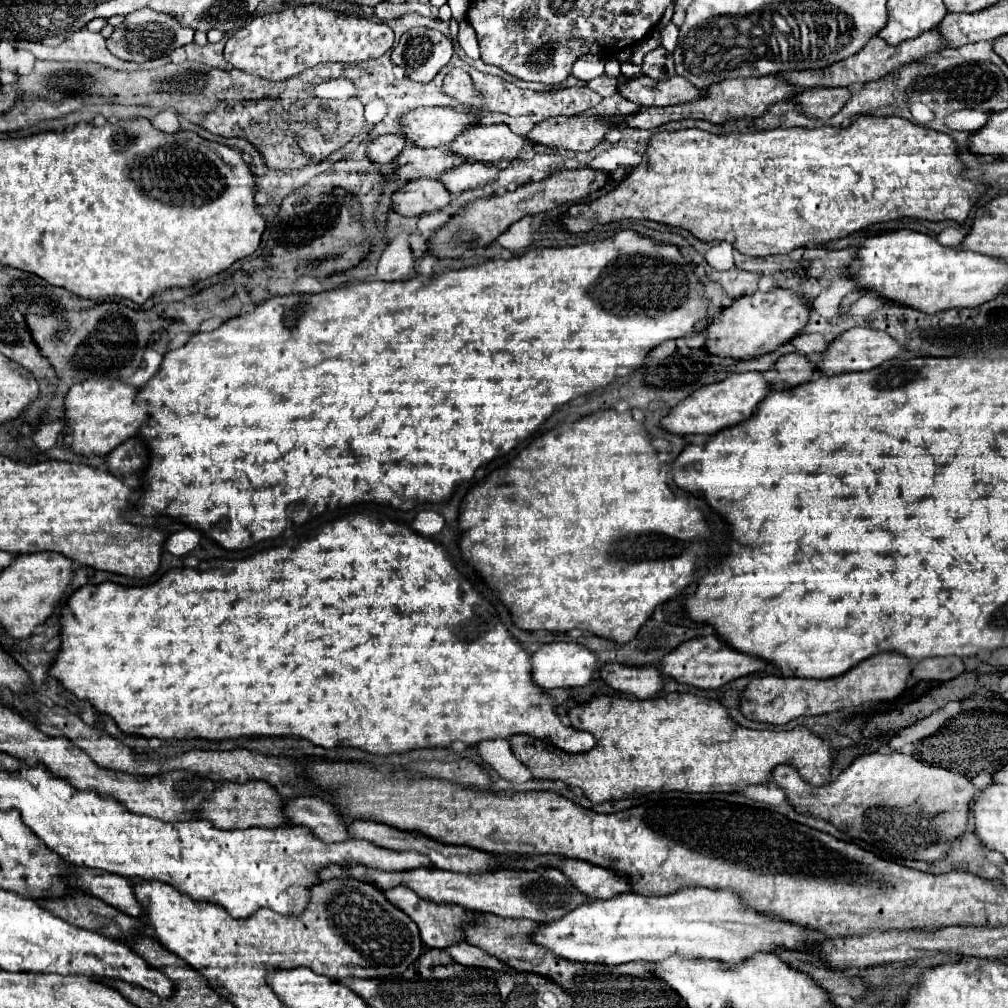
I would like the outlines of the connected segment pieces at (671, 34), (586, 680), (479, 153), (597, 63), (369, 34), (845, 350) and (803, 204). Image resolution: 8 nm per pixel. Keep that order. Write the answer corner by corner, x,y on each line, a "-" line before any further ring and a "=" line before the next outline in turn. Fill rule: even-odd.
670,22
667,26
660,29
661,45
669,52
673,52
676,48
676,40
678,40
678,26
674,22
=
552,642
552,644
544,644
532,656
532,678
544,690
578,688
578,686
590,684
596,678
598,666
600,666
600,660
598,660
596,652
592,652
590,648
576,644
576,642
=
478,124
460,134
450,144
450,150
470,162
492,164
498,160
516,160
518,154
530,146
532,142
526,136
514,134
508,124
=
580,56
576,62
574,62
574,68
572,68
572,76
576,76
578,80
592,80
592,78
598,78
604,74
604,58
602,56
=
296,6
254,18
228,38
224,56
234,68
244,72
268,80
286,80
320,62
362,62
380,58
390,50
392,42
394,32
386,24
376,24
340,10
=
852,328
842,332
824,352
824,360
818,362
818,368
822,374
834,376
834,374
842,374
842,372
854,372
854,370
872,370
880,364
884,364
886,360
892,360
896,356
900,356
902,352
906,352
904,346
898,344
898,340
890,338
888,332
880,332
880,330
870,330
870,328
=
858,116
848,128
832,128
832,126
822,126
822,128
776,128
776,130
748,130
748,132
734,132
734,134
710,134
700,128
686,128
686,130
676,130
676,132
660,132
652,136
650,146
646,150
646,160
632,168
632,172
624,178
620,186
616,186
612,192
588,202
588,204
574,204
564,216
562,224
570,232
586,232
594,224
608,224
624,218
636,218
636,220
656,220
664,222
670,226
684,228
692,232
700,240
726,240
730,242
736,250
740,250
746,256
772,256
772,254
790,254
796,248
802,248
810,242
814,244
826,244
830,240
840,240
844,236
850,236
870,224
878,222
888,222
888,220
898,220
898,218
922,218
922,220
952,220
958,224
964,224
968,218
968,212
974,206
974,198
982,196
990,186
982,182
972,182
966,178
966,166
958,154
958,148
954,140
948,134
936,132
932,128
924,128
920,124
914,124
906,118
874,118
874,116

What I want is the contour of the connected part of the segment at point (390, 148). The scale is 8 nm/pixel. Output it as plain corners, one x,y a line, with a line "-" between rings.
388,134
388,136
380,136
376,140
370,142
368,146
368,158
376,164
384,164
384,162
392,162
398,152
402,152
402,148
406,146
406,136
402,134

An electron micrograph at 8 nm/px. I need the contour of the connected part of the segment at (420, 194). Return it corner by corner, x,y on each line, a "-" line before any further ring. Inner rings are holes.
422,178
408,182
400,192
392,196
394,210
402,216
420,216
450,206
456,194
446,192
446,186
436,178

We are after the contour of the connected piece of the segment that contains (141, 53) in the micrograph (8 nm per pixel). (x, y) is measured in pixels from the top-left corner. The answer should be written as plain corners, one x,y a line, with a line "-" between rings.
144,8
144,12
150,14
150,22
144,28
126,28
126,26
116,26
112,36
108,38
108,48
110,52
120,58
120,60
130,60
130,62
146,62
162,56
170,56
170,52
178,46
186,46
194,42
194,28
186,28
182,22
178,22
176,16
170,14
158,14
154,10

